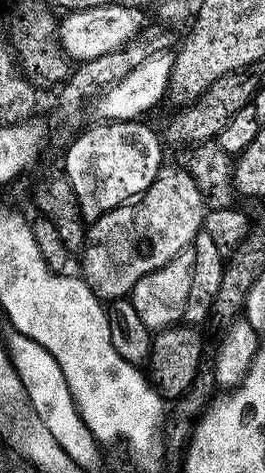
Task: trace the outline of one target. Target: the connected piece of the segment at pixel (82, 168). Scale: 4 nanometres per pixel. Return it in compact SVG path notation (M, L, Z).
M101 121L98 127L89 127L65 151L64 178L69 180L71 189L75 189L77 207L87 221L98 219L103 213L115 209L121 203L128 203L145 192L155 181L163 166L161 143L157 135L145 124L145 121Z

